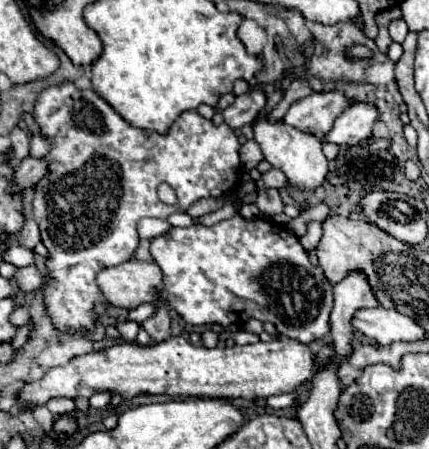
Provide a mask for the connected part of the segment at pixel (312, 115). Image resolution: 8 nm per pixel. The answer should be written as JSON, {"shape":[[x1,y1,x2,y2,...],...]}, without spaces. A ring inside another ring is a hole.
{"shape":[[340,90,320,94,314,92,312,96,294,102,286,112,284,122,298,130,324,136,330,132,334,120,350,106,352,106,350,98]]}

